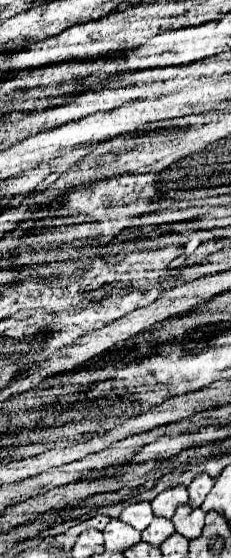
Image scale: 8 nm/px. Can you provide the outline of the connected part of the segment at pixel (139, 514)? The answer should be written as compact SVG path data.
M149 501L129 503L129 505L123 509L123 513L121 513L119 519L125 521L125 523L129 523L129 525L131 525L133 529L137 529L137 531L143 531L143 529L151 523L151 519L153 519L153 509L151 509Z

